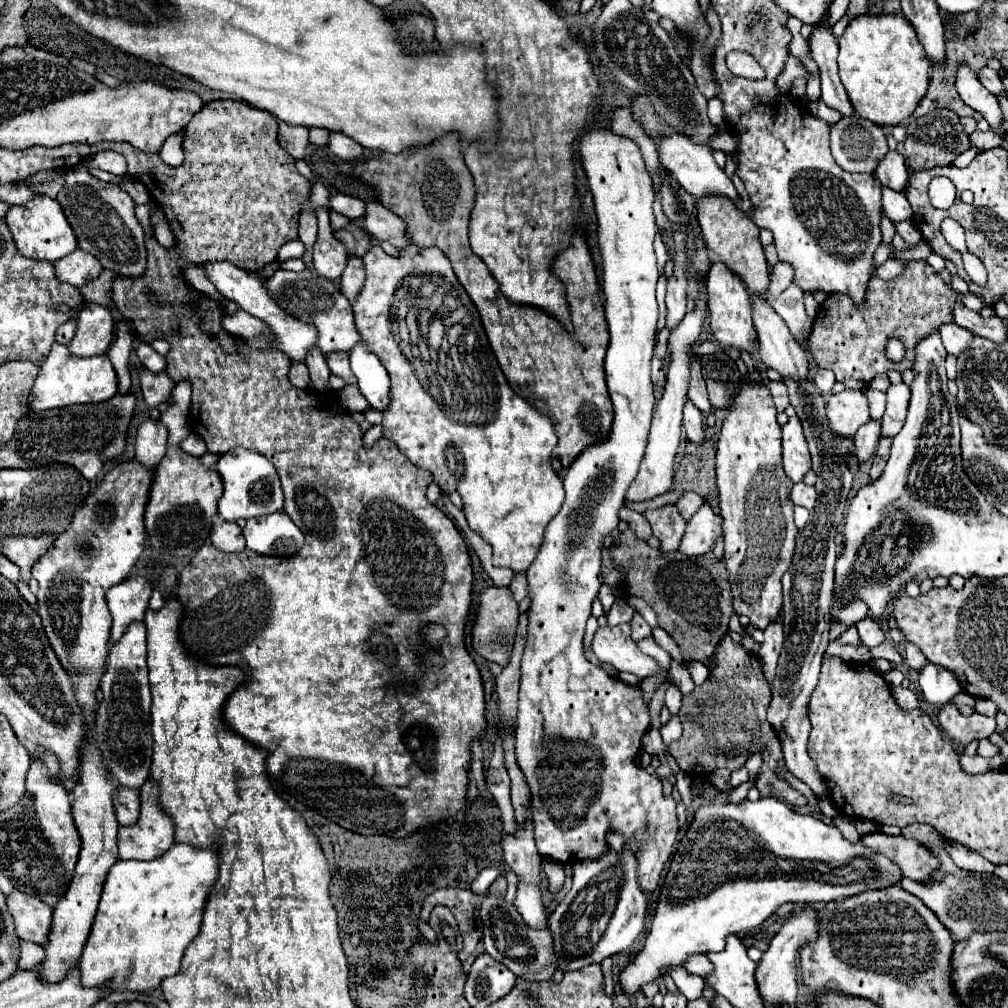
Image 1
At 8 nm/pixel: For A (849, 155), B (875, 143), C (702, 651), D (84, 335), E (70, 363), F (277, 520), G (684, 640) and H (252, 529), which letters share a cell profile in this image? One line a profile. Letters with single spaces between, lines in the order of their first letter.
A B
C G
D
E
F H

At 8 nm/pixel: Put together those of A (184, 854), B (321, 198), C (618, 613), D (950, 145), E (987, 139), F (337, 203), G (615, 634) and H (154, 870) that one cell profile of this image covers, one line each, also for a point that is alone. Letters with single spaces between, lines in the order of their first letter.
A H
B
C
D
E
F
G

